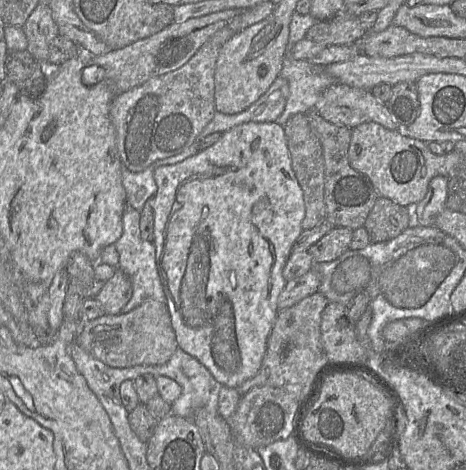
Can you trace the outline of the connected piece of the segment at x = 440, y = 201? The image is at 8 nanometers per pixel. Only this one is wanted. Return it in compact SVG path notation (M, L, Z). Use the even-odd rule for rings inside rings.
M438 175L432 178L425 197L416 204L410 204L410 226L434 226L436 217L442 212L447 199L447 177Z

